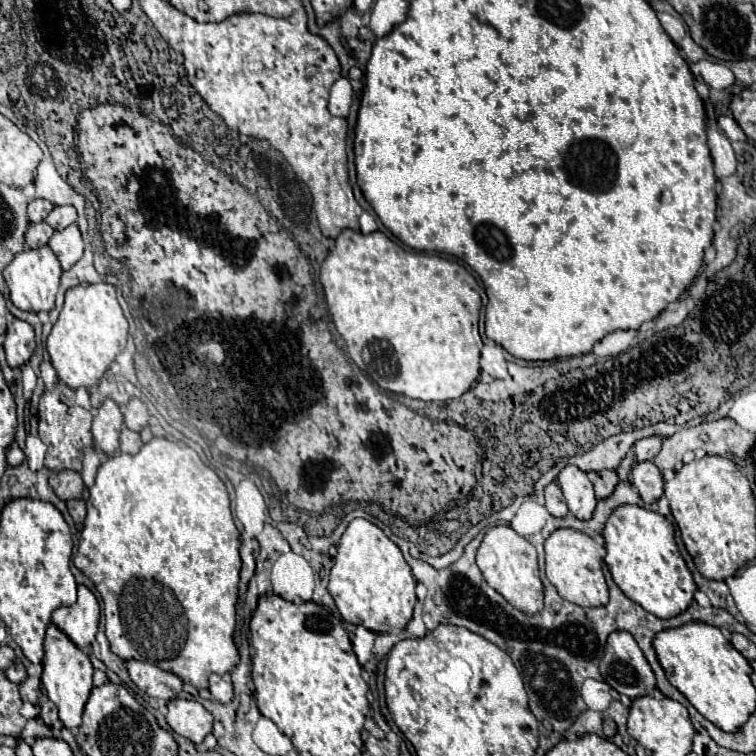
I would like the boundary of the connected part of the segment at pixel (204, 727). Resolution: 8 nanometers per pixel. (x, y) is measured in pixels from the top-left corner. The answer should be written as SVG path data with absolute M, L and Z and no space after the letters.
M171 699L167 703L167 709L169 709L169 713L167 713L169 727L177 735L183 735L193 743L203 743L205 735L209 735L213 731L213 715L203 707L201 701L195 701L195 699Z

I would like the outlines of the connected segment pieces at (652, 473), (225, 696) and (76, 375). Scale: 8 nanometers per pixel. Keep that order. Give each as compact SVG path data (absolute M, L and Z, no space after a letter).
M641 461L635 463L631 469L631 483L639 491L641 499L651 505L663 495L663 481L661 481L661 471L655 467L653 461Z
M209 675L209 691L213 695L215 701L221 703L229 703L233 697L233 685L229 681L229 677L221 677L221 675Z
M89 283L67 289L65 305L47 337L47 351L57 377L71 389L97 385L127 343L127 319L111 283Z

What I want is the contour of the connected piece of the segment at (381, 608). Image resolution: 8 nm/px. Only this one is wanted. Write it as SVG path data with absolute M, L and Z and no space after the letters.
M353 519L337 543L337 557L333 561L335 563L329 579L329 593L333 595L335 605L347 623L363 625L369 631L381 631L381 633L401 631L407 627L407 623L413 617L413 607L417 603L415 577L411 573L411 567L403 559L401 549L385 535L381 527L377 527L367 519Z

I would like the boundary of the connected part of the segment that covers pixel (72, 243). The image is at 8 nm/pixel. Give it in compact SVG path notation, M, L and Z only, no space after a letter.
M73 223L61 231L55 231L49 239L49 247L57 255L63 269L67 271L83 255L83 237L81 237L79 227Z

